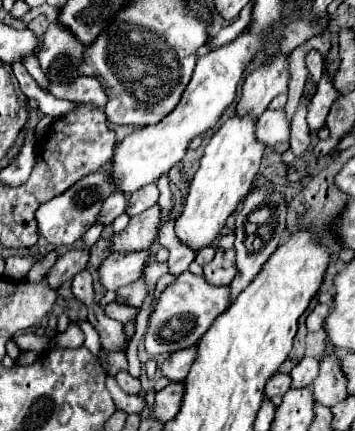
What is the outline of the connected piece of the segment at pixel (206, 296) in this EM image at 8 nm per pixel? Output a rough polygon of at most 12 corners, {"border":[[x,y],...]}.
{"border":[[184,271],[158,299],[150,355],[192,347],[230,305],[230,285]]}

